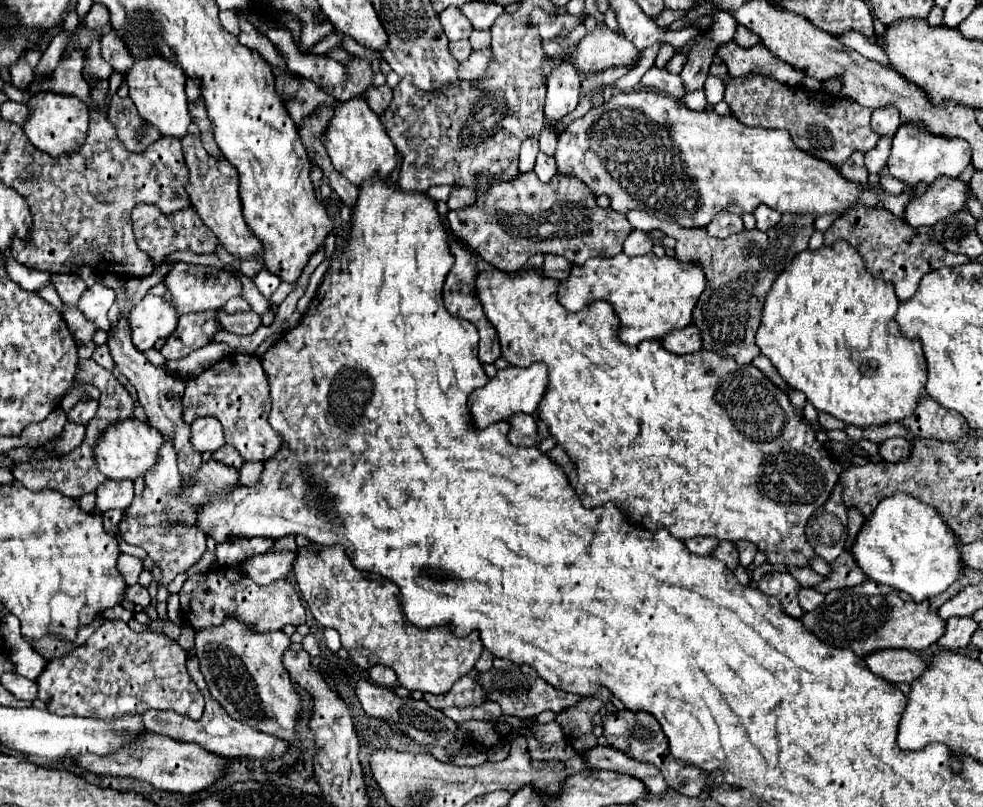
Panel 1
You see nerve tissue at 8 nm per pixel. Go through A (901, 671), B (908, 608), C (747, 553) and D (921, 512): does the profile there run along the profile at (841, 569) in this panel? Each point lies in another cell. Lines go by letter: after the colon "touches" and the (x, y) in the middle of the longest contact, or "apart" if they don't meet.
A: apart
B: touches (846, 587)
C: apart
D: touches (857, 564)

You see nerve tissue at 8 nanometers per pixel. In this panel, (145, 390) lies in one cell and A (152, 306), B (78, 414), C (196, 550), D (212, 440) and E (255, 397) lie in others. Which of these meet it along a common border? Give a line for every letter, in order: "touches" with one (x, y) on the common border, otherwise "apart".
A: touches (130, 336)
B: apart
C: touches (176, 455)
D: touches (189, 441)
E: touches (181, 405)

